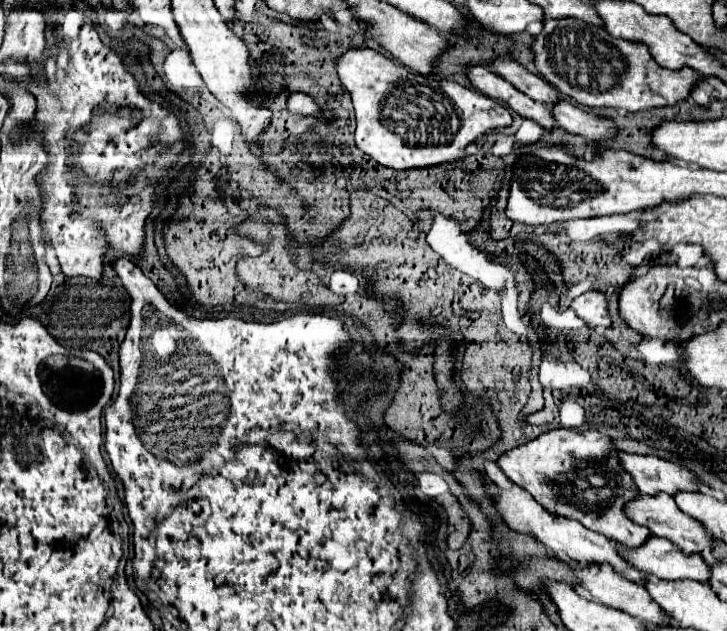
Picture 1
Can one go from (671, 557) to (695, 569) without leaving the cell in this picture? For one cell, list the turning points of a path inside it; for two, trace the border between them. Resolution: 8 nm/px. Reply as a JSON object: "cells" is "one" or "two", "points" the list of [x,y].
{"cells":"one","points":[[683,568]]}

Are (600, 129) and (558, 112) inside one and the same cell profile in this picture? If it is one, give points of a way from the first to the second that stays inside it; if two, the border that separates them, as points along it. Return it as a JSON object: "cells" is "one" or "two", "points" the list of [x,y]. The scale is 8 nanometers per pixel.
{"cells":"one","points":[[568,110]]}

